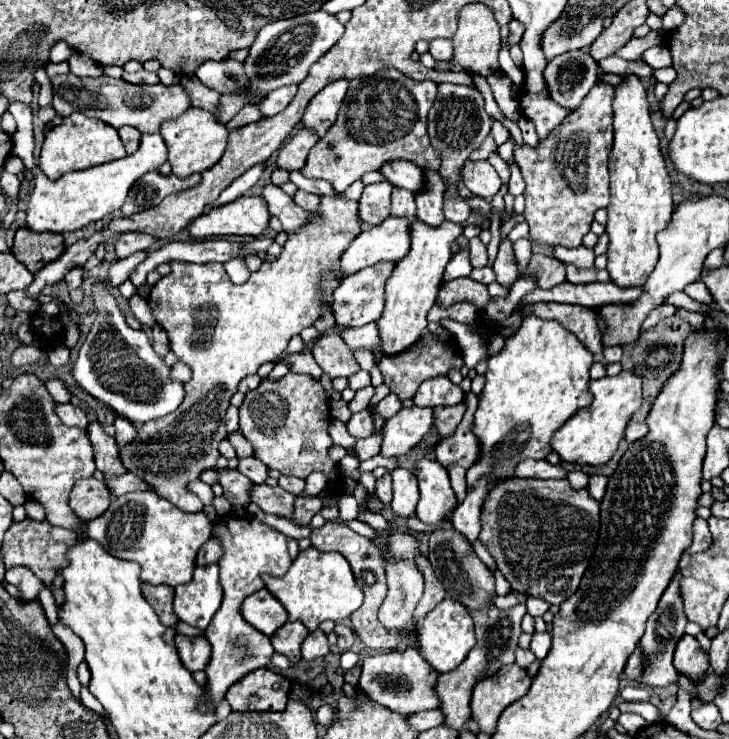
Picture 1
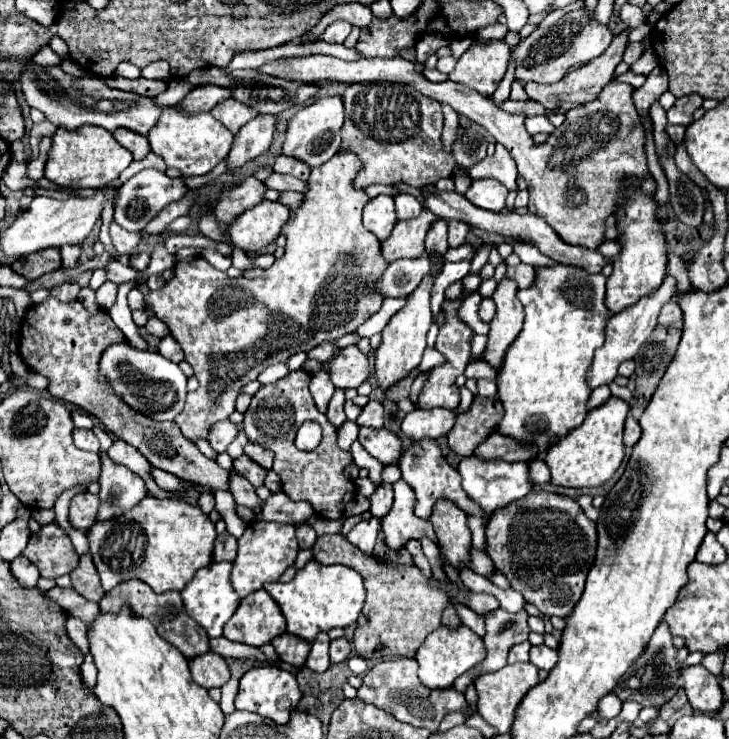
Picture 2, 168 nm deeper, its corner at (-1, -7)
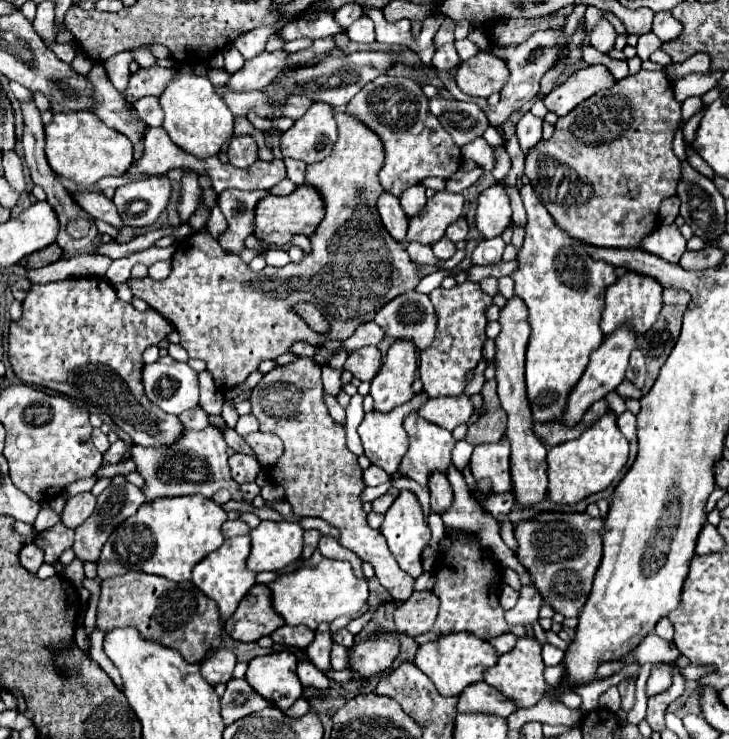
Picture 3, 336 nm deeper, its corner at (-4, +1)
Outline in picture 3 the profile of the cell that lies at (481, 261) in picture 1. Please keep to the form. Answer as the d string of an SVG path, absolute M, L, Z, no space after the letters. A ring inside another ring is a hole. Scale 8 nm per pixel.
M469 280L453 286L451 290L435 288L429 298L435 306L439 322L433 346L429 346L429 350L419 350L419 376L423 390L427 396L459 396L465 390L467 372L477 368L483 360L483 344L487 340L485 310L493 304L493 300L479 284Z

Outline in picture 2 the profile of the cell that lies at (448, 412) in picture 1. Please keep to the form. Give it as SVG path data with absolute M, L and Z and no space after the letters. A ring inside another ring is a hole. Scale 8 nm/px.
M476 396L472 406L466 412L456 412L456 422L448 438L448 448L460 456L470 456L474 448L496 430L498 420L502 418L502 404L498 398L480 398Z

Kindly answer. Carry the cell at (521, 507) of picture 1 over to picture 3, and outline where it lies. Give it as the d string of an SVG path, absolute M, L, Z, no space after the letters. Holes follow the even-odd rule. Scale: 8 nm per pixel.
M537 514L535 520L527 520L515 526L515 538L519 542L517 558L531 572L533 584L541 592L545 604L565 618L577 618L581 606L589 598L589 590L603 558L601 544L601 518L587 514Z

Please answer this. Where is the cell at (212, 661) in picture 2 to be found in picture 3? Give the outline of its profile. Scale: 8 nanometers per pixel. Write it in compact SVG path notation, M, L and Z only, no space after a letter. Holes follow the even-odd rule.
M217 650L209 658L201 662L201 674L203 678L215 686L215 684L225 684L233 678L233 668L235 668L235 654L231 650Z

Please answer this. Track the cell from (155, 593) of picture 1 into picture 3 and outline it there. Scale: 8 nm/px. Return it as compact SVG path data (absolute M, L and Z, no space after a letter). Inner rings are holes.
M129 572L101 582L97 604L97 628L109 632L113 628L137 628L145 640L161 642L177 650L189 664L199 664L221 646L221 624L217 604L207 598L193 582L169 582L161 576Z

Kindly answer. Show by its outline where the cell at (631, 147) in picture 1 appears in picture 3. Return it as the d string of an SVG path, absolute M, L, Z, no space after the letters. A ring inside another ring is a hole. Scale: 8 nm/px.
M627 272L625 276L621 276L615 284L607 288L607 294L605 294L605 310L601 318L603 334L609 336L621 326L627 326L635 334L645 334L657 322L657 316L661 312L661 306L663 306L661 292L663 292L661 284L649 276L641 276L633 272Z

